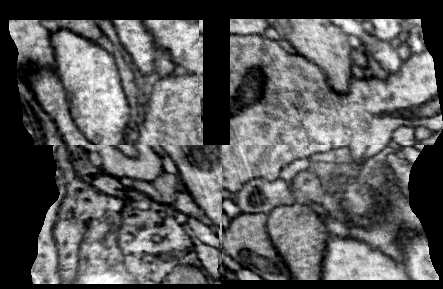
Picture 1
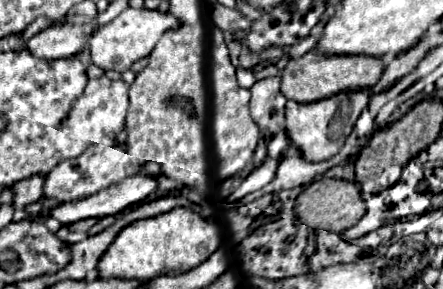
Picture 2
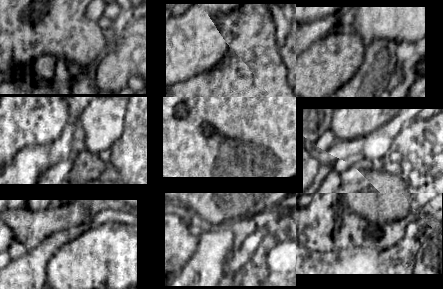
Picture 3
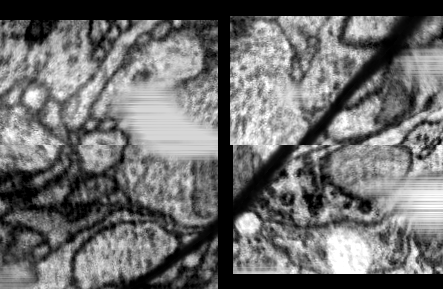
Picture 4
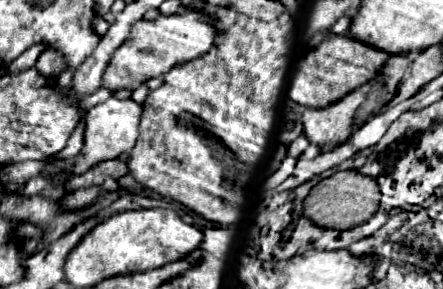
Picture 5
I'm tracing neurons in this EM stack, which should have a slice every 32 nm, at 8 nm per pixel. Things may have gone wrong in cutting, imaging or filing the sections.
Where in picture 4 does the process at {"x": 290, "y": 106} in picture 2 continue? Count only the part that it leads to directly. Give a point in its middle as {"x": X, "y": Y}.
{"x": 352, "y": 125}

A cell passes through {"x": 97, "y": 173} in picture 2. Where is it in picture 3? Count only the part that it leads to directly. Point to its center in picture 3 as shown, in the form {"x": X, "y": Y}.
{"x": 105, "y": 119}

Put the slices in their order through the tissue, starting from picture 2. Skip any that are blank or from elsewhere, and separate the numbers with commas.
2, 1, 5, 4, 3

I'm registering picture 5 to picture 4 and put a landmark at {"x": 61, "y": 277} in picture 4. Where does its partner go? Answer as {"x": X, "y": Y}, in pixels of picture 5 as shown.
{"x": 47, "y": 275}

